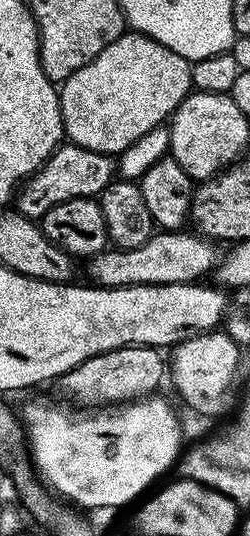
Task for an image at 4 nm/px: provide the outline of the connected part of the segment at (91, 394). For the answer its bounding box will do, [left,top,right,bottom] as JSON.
[60,347,164,405]

